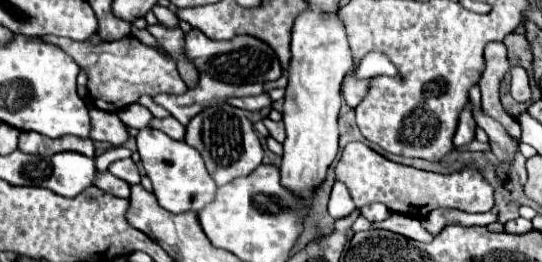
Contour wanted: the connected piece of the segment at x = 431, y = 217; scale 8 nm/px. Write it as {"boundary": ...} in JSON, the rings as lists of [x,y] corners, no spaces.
{"boundary":[[[432,210],[426,218],[422,218],[422,226],[432,234],[440,234],[446,226],[458,224],[458,226],[486,226],[490,222],[496,222],[496,214],[484,212],[484,214],[468,214],[462,210]]]}

